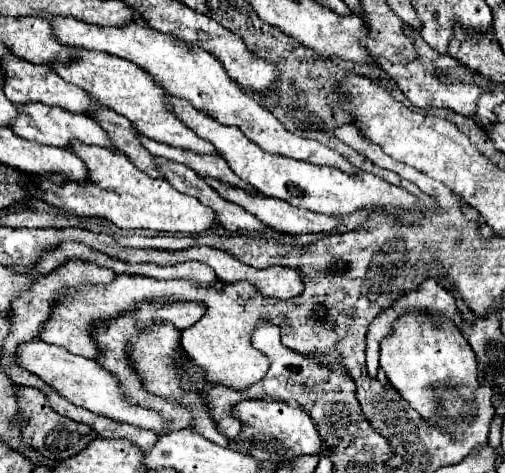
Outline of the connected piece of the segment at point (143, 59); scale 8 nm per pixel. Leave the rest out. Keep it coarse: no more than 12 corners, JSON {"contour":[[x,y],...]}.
{"contour":[[54,16],[64,44],[142,66],[176,98],[264,152],[356,168],[286,130],[198,46],[144,22]]}

